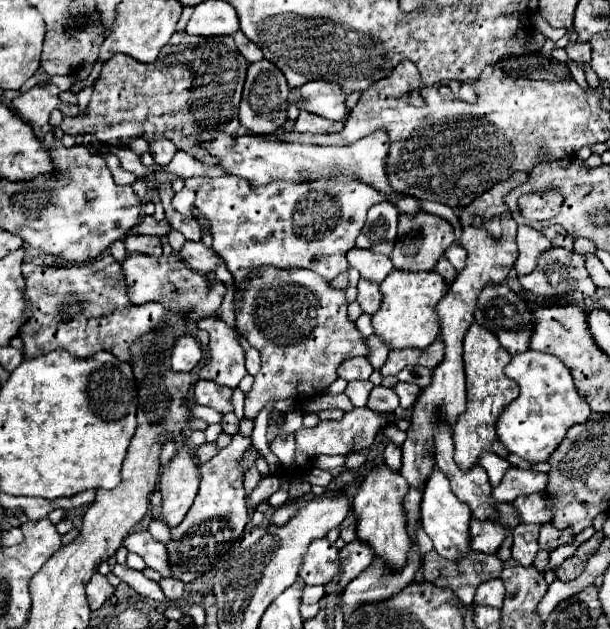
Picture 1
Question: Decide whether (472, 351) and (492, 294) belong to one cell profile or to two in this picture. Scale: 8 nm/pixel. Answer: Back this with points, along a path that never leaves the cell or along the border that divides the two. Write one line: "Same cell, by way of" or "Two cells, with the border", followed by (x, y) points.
Two cells, with the border (474, 322), (482, 325), (485, 329), (491, 330), (491, 333), (494, 333), (499, 338), (501, 345), (512, 356)

